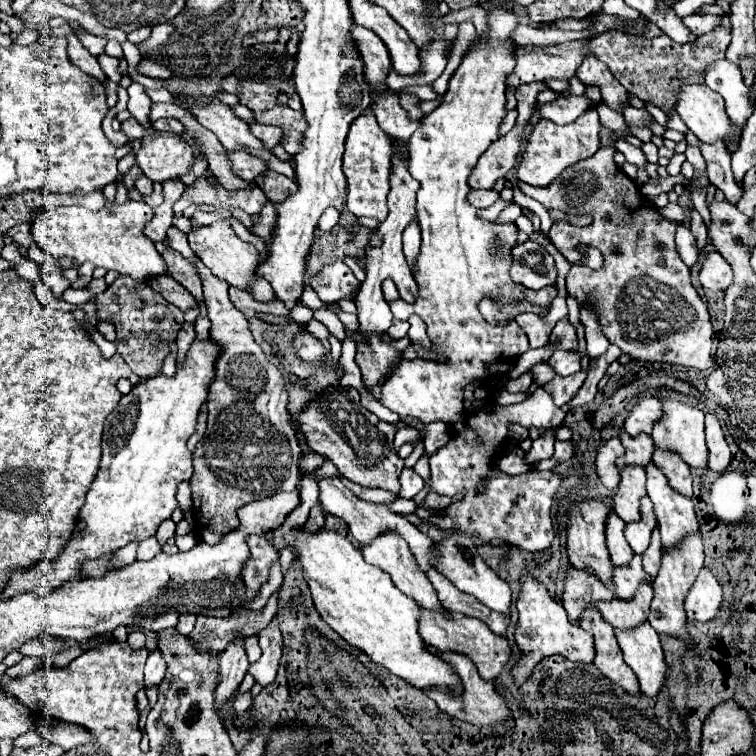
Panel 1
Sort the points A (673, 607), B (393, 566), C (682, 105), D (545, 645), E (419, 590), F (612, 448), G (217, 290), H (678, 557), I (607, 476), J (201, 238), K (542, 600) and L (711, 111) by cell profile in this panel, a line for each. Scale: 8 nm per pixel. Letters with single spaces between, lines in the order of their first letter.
A H
B E
C L
D K
F I
G
J

